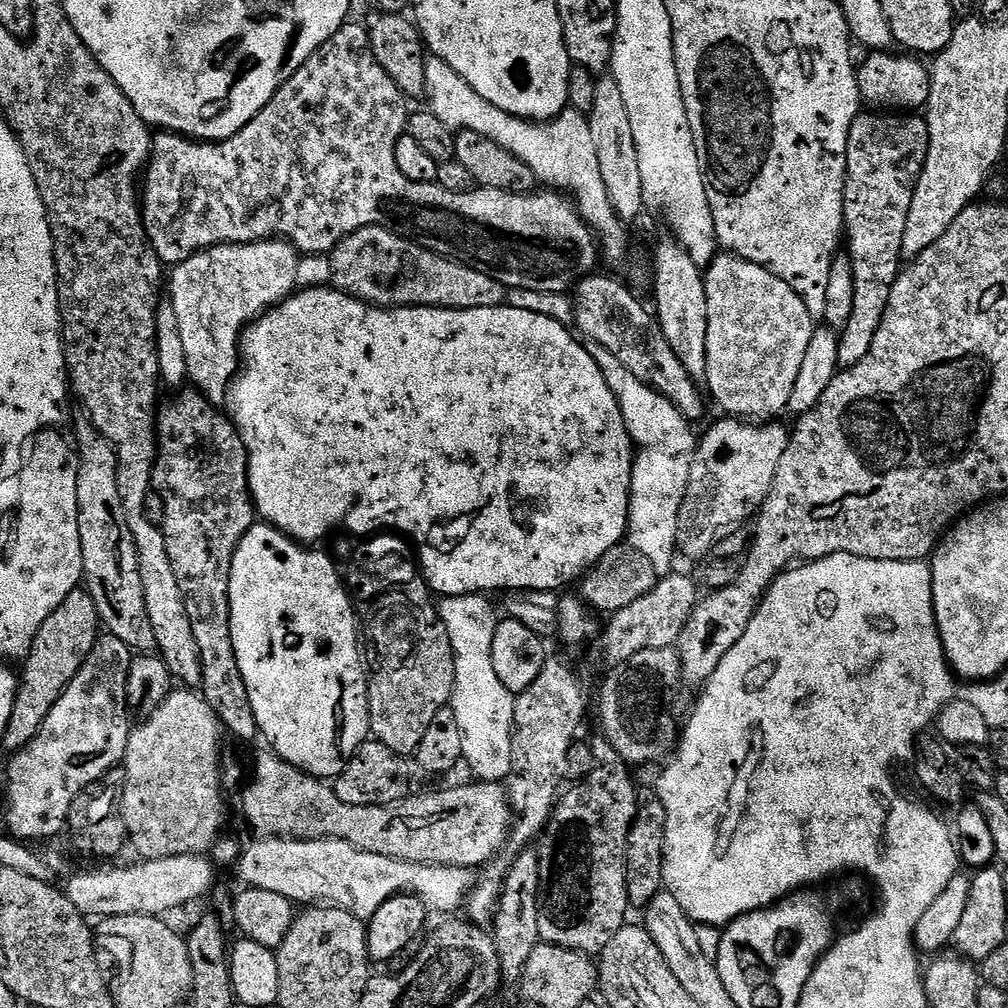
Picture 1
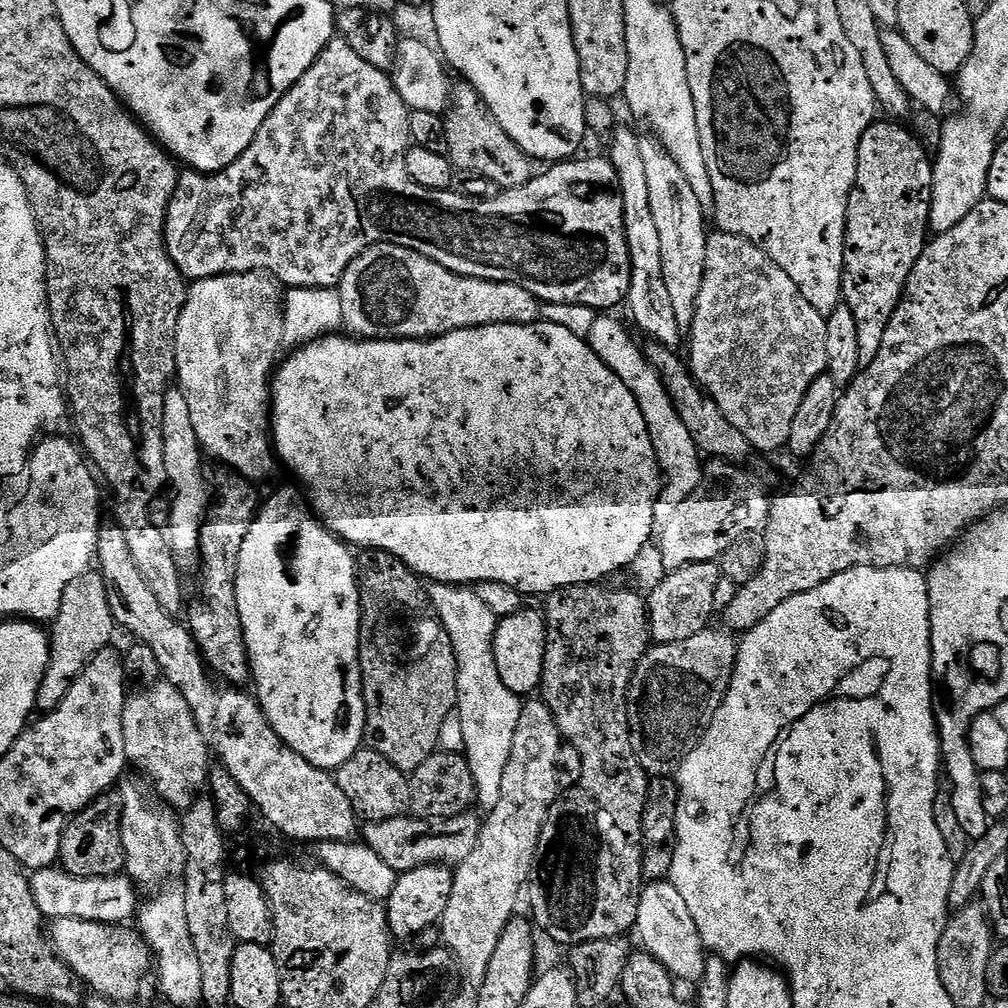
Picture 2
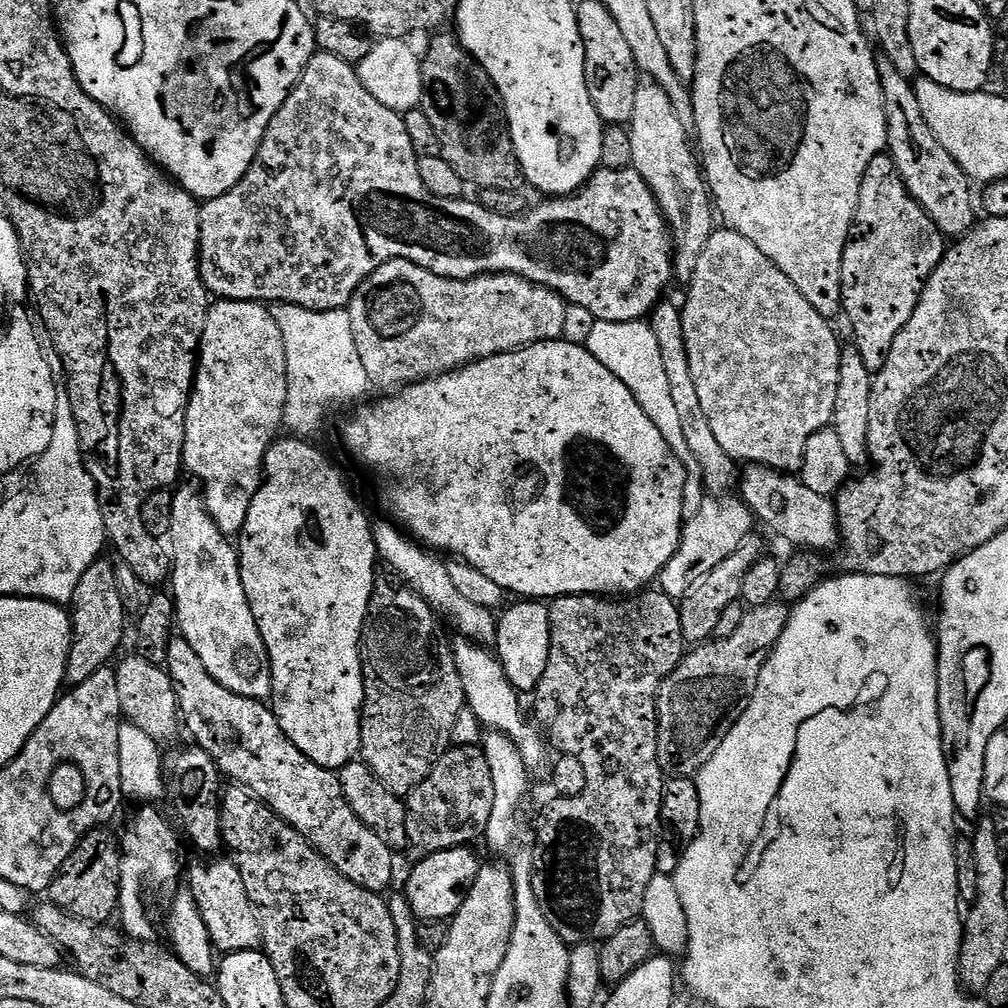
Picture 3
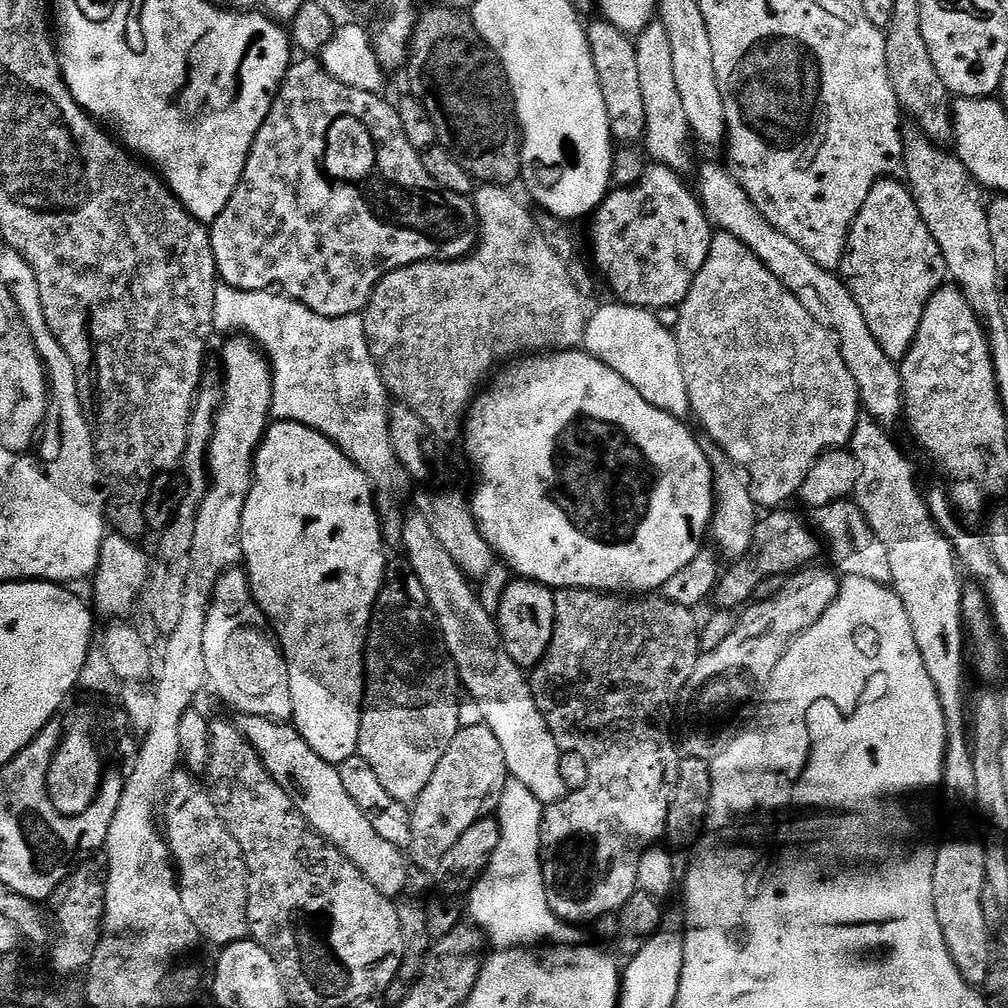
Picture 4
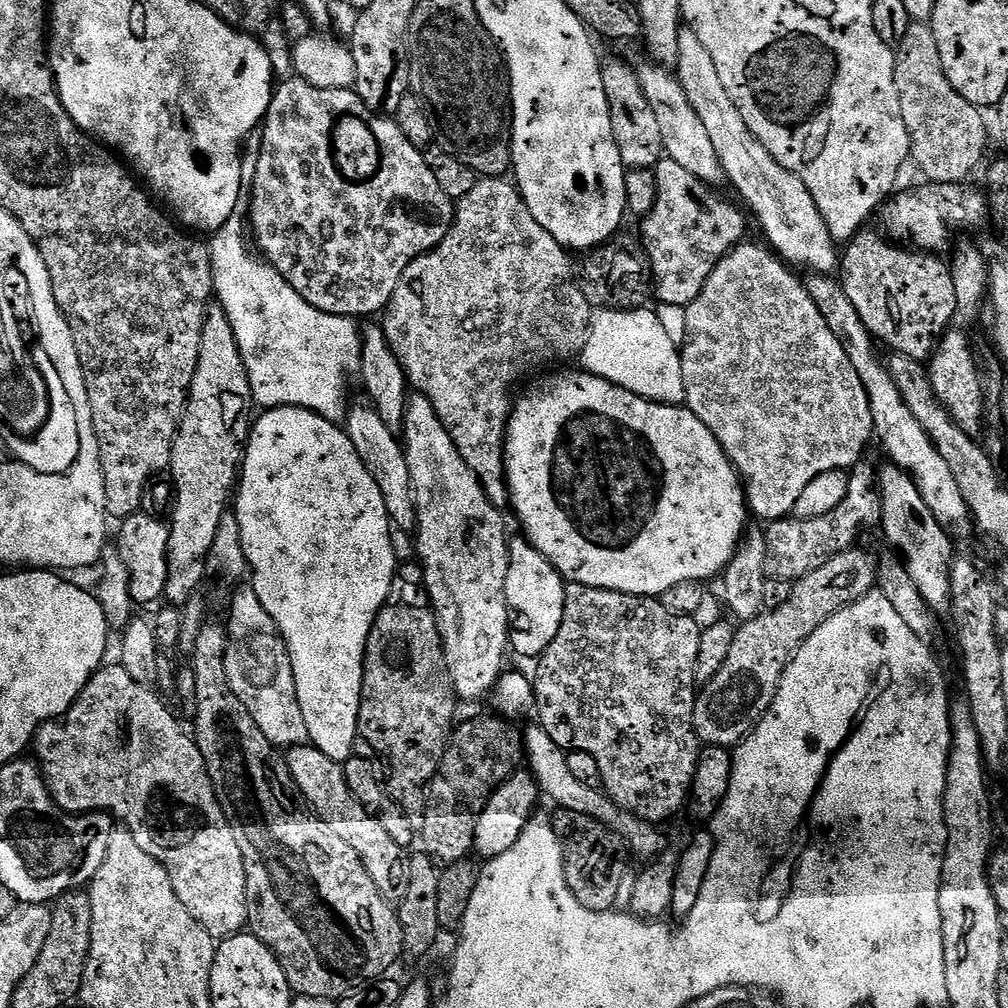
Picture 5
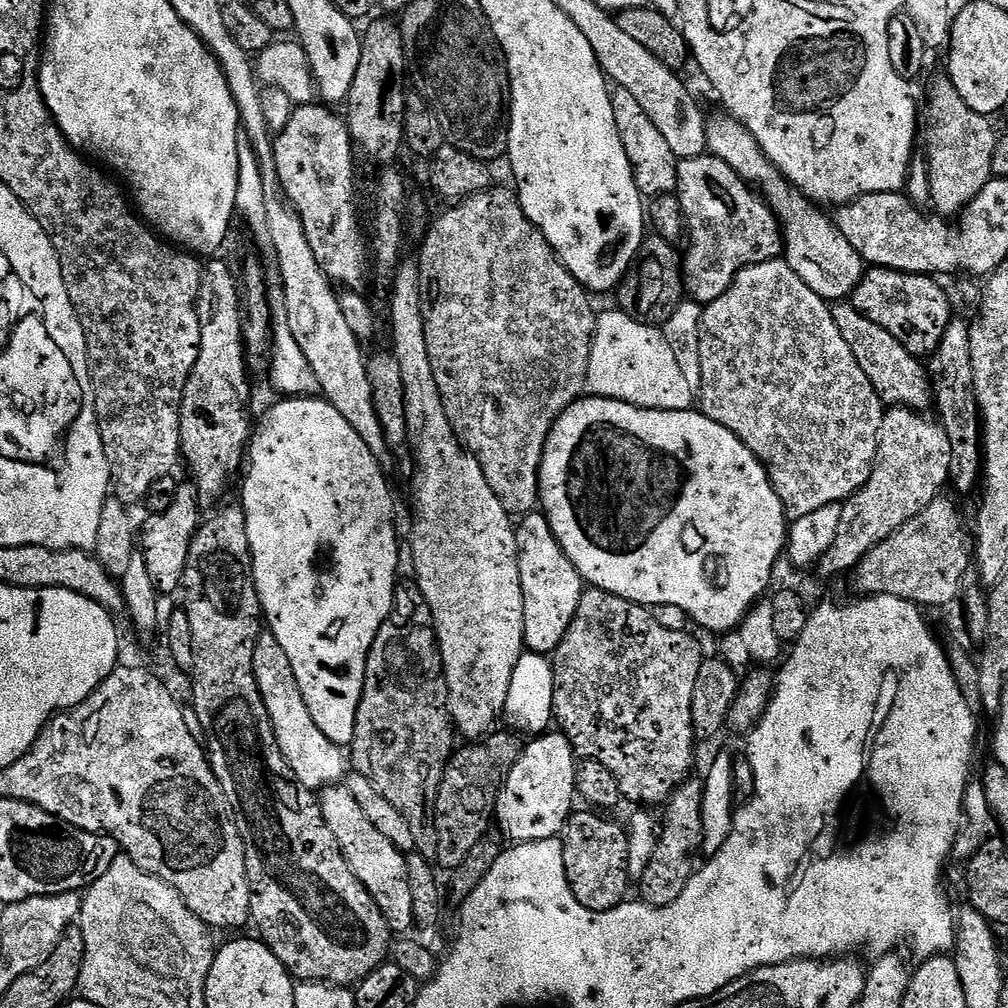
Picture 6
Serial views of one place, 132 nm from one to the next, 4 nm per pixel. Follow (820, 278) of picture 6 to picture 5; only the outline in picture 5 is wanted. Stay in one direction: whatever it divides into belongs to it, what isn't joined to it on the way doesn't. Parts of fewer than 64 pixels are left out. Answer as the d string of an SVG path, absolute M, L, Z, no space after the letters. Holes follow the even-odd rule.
M687 26L681 27L678 34L674 75L682 90L686 90L690 106L694 106L698 118L702 118L706 125L710 143L718 154L718 162L722 162L727 183L736 187L737 194L748 203L747 211L752 211L760 222L768 238L767 247L793 269L809 268L807 271L812 274L835 273L842 264L838 242L830 234L828 223L822 218L810 190L806 190L802 178L786 170L786 166L776 161L770 150L754 138L750 126L746 126L746 118L738 114L734 98L726 94L726 86L722 86L722 78L718 78L718 69L714 67L714 58L710 58L706 46L702 46L698 34Z

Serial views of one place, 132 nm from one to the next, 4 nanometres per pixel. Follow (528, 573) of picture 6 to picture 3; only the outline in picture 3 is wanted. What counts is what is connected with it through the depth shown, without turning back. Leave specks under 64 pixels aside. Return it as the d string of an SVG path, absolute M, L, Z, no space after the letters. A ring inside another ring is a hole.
M524 598L516 603L520 604L512 604L504 613L499 613L494 651L500 658L509 682L518 690L532 690L546 670L552 649L549 605L536 598Z

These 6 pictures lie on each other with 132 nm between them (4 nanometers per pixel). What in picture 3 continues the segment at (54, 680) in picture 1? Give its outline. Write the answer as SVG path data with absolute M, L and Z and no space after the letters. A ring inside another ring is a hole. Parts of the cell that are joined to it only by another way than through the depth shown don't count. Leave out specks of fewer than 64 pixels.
M107 558L96 560L78 578L78 584L70 601L72 617L72 645L68 655L69 685L86 682L86 678L99 668L105 667L108 660L120 648L124 640L124 596L120 593L120 580L116 568Z

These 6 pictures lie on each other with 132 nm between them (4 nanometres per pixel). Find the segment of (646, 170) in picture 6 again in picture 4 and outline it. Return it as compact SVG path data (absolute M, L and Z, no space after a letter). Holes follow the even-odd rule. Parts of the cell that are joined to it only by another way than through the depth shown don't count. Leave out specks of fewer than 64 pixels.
M597 18L586 28L590 54L594 58L594 70L602 86L602 102L606 102L606 114L610 122L612 139L617 145L639 145L646 130L646 102L642 102L642 85L638 79L638 54L633 37L618 30L609 20Z

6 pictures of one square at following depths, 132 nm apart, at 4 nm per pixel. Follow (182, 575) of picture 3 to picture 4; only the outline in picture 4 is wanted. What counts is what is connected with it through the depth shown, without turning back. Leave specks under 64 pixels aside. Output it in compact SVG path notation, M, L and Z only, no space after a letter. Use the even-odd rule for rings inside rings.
M243 567L230 568L218 578L212 604L206 614L206 628L202 630L202 651L206 654L206 674L210 688L213 688L230 707L237 708L237 713L270 718L277 722L291 721L292 699L288 663L280 650L280 641L272 631L272 623L252 597L252 585L248 583L248 573Z

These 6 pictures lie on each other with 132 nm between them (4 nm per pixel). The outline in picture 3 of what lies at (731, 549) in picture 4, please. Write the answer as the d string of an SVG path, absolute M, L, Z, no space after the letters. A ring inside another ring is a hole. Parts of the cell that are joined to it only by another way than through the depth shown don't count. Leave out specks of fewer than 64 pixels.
M657 303L650 313L650 323L654 336L658 338L658 348L662 350L662 362L666 365L666 378L670 381L670 394L674 397L674 406L678 409L678 418L682 421L682 432L686 434L686 444L692 456L698 462L700 473L704 476L704 484L713 493L720 494L737 483L738 468L732 461L733 453L714 438L714 429L710 426L710 418L702 410L702 402L698 398L698 389L694 386L694 377L690 374L690 358L686 354L686 334L682 330L684 317L681 305Z

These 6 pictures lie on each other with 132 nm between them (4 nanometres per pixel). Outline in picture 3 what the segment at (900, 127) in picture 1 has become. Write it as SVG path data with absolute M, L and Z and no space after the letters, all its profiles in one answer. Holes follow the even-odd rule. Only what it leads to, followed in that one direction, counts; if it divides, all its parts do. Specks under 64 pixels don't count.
M891 155L872 156L869 159L864 177L858 190L858 206L852 215L852 230L848 233L848 241L844 247L842 258L842 282L840 283L840 303L843 315L848 315L852 323L854 346L862 354L862 362L866 362L866 370L873 374L880 371L892 346L906 322L910 320L920 292L933 269L944 256L946 240L940 228L932 221L930 214L908 192L899 170Z

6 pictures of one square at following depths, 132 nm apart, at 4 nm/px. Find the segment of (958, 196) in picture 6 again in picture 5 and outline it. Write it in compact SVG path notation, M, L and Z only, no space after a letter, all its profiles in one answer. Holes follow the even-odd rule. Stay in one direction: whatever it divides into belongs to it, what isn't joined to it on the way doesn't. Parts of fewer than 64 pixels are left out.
M913 22L906 32L906 38L895 49L895 54L894 82L900 95L902 122L906 122L912 143L911 163L916 163L924 175L921 177L933 184L967 181L968 175L976 167L979 169L985 159L984 147L988 144L985 113L966 102L966 98L962 98L962 94L950 86L950 78L946 78L946 70L942 70L938 41L927 23Z

